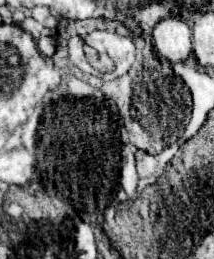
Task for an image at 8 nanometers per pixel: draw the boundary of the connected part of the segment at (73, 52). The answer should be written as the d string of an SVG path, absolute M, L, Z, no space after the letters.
M69 44L69 58L71 58L71 60L73 60L73 64L75 64L77 68L81 68L83 72L91 72L91 74L95 74L95 76L97 76L97 72L87 64L85 54L83 54L81 50L77 50L77 48L75 48L75 44Z

